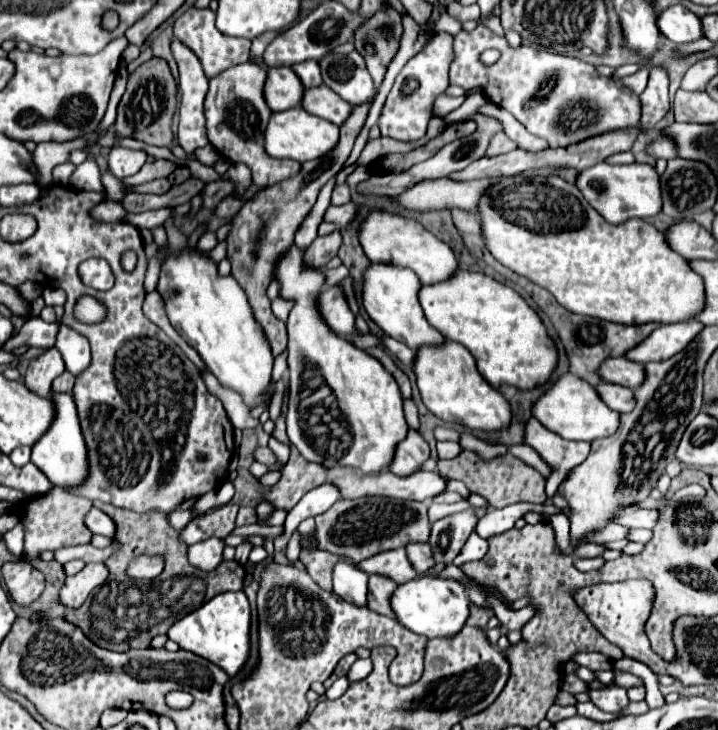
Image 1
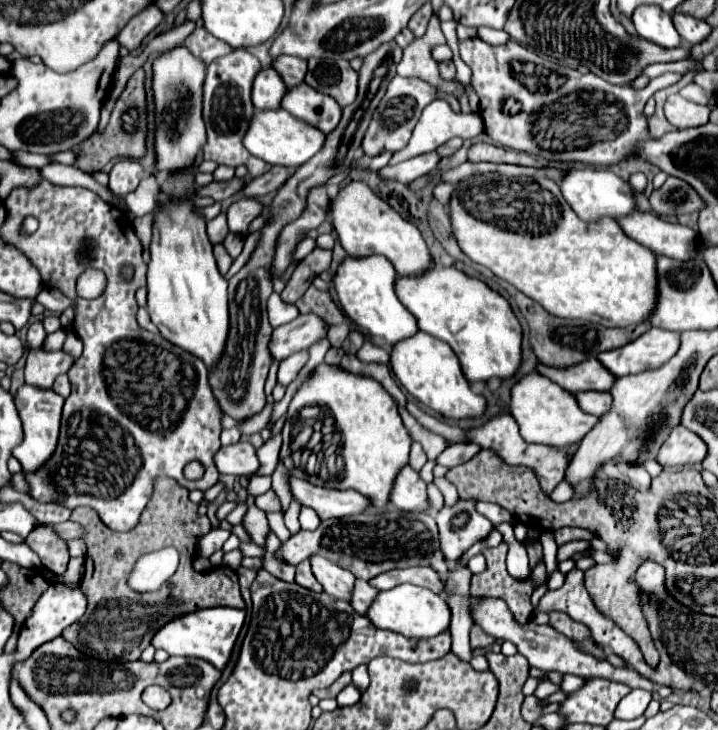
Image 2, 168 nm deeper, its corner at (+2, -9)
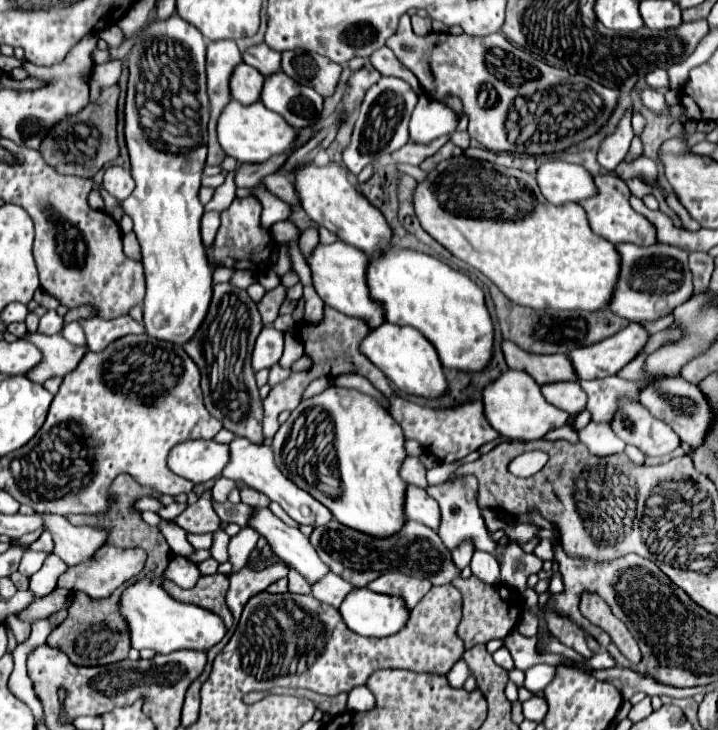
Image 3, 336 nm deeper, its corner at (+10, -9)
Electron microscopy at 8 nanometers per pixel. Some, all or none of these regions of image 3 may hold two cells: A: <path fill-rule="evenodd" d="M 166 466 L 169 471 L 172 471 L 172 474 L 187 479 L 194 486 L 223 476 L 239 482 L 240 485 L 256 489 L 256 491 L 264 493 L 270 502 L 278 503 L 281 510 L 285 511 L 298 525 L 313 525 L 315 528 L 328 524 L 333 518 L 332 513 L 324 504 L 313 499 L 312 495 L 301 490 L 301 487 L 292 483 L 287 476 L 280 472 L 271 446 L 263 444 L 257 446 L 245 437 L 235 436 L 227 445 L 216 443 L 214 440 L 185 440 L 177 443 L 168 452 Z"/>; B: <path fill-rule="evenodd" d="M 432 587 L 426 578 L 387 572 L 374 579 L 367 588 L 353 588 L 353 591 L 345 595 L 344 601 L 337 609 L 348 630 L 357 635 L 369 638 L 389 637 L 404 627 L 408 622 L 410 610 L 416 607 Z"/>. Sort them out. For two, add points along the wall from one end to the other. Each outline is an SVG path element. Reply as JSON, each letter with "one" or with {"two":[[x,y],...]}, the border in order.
{"A":{"two":[[227,445],[228,459],[221,469],[221,475]]},"B":{"two":[[366,588],[399,597],[408,612]]}}

